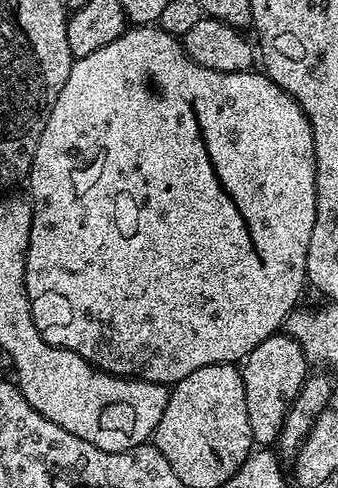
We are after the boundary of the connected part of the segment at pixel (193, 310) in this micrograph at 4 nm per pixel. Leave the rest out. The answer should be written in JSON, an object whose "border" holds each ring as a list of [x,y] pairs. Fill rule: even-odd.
{"border":[[[142,24],[137,28],[127,29],[112,44],[104,44],[104,48],[96,48],[96,52],[88,52],[88,56],[75,58],[74,67],[68,72],[68,80],[64,80],[64,88],[60,88],[60,96],[56,96],[56,104],[52,104],[52,112],[44,124],[44,132],[40,136],[40,144],[36,144],[36,156],[30,165],[28,183],[30,182],[29,201],[34,207],[30,239],[26,253],[26,295],[30,301],[30,311],[34,327],[40,336],[53,346],[76,352],[84,356],[98,370],[109,374],[117,374],[120,378],[137,378],[143,382],[161,382],[173,384],[184,380],[184,376],[192,376],[196,368],[208,368],[208,364],[224,364],[225,362],[241,363],[250,355],[252,348],[268,336],[279,333],[285,327],[290,313],[299,305],[302,289],[307,289],[306,265],[308,264],[308,244],[312,240],[312,228],[316,224],[316,148],[312,140],[312,128],[308,116],[300,108],[300,104],[284,88],[280,88],[257,72],[216,72],[212,68],[204,68],[196,64],[186,55],[185,48],[175,35],[164,32],[154,24]]]}

